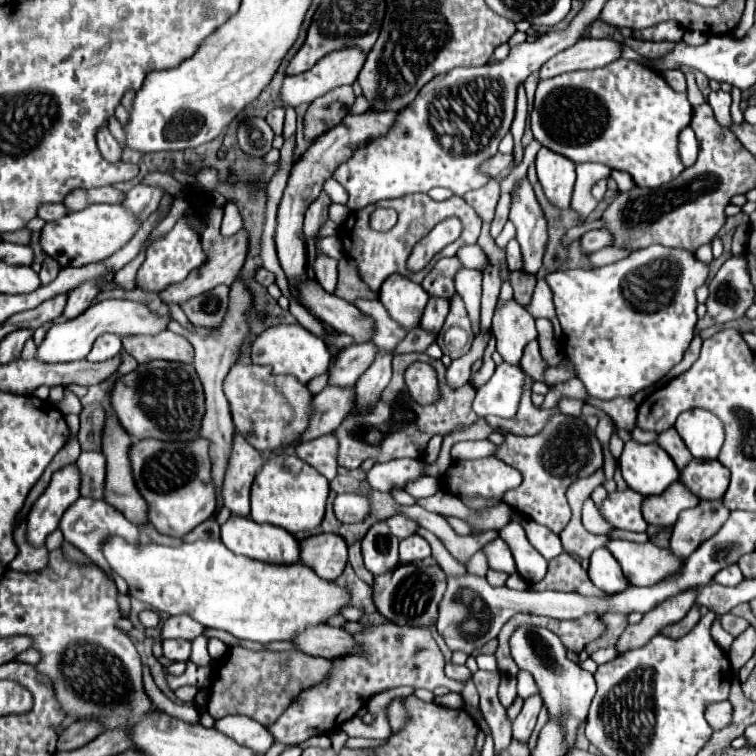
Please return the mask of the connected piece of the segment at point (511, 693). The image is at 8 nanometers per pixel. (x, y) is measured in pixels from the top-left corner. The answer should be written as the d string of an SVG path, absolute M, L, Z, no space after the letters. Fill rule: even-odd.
M501 675L501 685L499 685L499 699L503 703L503 707L509 707L513 703L513 699L517 697L517 679L513 675Z

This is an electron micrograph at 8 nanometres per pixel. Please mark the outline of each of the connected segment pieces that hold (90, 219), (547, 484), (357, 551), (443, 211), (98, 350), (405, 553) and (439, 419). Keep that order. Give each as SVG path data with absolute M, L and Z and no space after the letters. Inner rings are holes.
M91 205L83 211L69 213L61 223L47 223L41 231L41 247L61 267L83 267L103 261L125 247L139 227L137 217L123 205Z
M555 413L549 417L543 431L539 431L537 435L523 437L503 433L503 439L505 441L497 445L495 457L515 467L523 475L523 483L507 491L503 495L503 501L511 509L549 527L553 533L561 533L571 519L571 509L567 505L565 491L579 477L589 477L603 467L603 451L599 439L595 437L595 431L591 431L581 417Z
M353 543L353 545L349 545L349 563L353 565L353 569L355 569L355 573L369 585L369 587L373 587L373 575L365 569L365 565L363 565L363 557L361 557L361 547L359 547L359 543Z
M417 193L417 195L405 195L401 199L387 199L387 201L379 201L375 205L369 205L369 207L363 207L359 211L353 211L349 215L349 219L339 227L337 235L343 243L343 249L345 249L345 255L353 257L359 265L359 273L363 277L363 281L373 289L377 291L381 287L381 283L391 275L391 273L401 273L405 277L409 277L411 281L415 283L421 283L423 277L433 269L433 265L441 259L441 257L453 257L461 247L465 245L473 245L477 243L477 237L479 237L479 231L481 231L481 219L477 219L477 213L461 199L461 197L451 197L451 199L445 199L445 201L433 201L429 195L423 195L423 193ZM377 207L391 207L395 209L397 213L401 213L397 225L387 231L387 233L379 233L379 231L373 231L371 225L369 225L369 217L371 213L377 209ZM449 217L457 217L463 225L463 231L459 235L457 241L449 243L445 249L439 251L439 255L435 255L427 267L423 267L421 271L413 273L409 271L405 265L407 265L407 257L411 255L411 249L417 241L421 241L437 223L449 219Z
M101 335L101 339L95 341L91 353L87 355L87 361L107 361L113 359L115 355L119 355L119 351L123 349L121 339L117 335Z
M411 535L399 543L399 555L401 555L401 563L415 563L429 557L431 547L421 535Z
M417 353L397 355L391 383L383 391L381 401L377 403L375 411L365 417L357 417L355 409L353 409L353 413L349 413L349 417L345 417L341 427L335 431L335 435L339 439L339 465L341 467L357 469L365 459L375 459L377 463L385 463L385 461L401 459L401 457L419 459L425 455L427 443L433 435L445 437L457 429L473 425L479 419L471 409L471 403L475 397L475 387L471 383L465 383L463 387L457 387L457 389L449 387L447 379L445 379L445 365L439 359L431 359L429 355L425 355L425 357L427 357L427 363L431 363L435 367L439 381L443 381L443 391L441 391L443 397L429 407L421 407L421 405L413 403L413 399L409 399L409 393L405 389L403 375L405 375L405 369L413 361L423 359L423 355L417 355Z

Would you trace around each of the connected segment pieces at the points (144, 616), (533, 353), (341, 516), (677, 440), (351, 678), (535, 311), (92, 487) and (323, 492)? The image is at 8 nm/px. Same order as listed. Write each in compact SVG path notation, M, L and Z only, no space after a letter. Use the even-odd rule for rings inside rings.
M145 609L145 611L141 611L141 613L139 613L139 621L141 621L141 625L143 625L143 627L157 627L157 625L159 625L159 621L161 621L161 617L159 617L159 613L157 613L157 611Z
M533 340L526 345L525 351L523 351L523 359L521 359L521 367L531 375L533 381L545 383L545 369L549 365L543 361L543 357L539 353L537 340Z
M337 495L333 501L335 517L341 523L357 523L369 513L369 499L361 495Z
M675 429L663 431L663 433L659 435L659 439L657 439L657 445L661 445L661 447L671 455L671 459L675 461L675 465L677 465L679 471L683 471L685 465L693 459L693 455L689 453L689 449L685 447L683 439L677 435Z
M393 623L367 627L365 633L355 635L355 639L363 645L361 655L349 655L345 659L333 661L333 671L329 679L309 691L301 693L297 701L289 705L289 709L269 727L273 731L275 741L281 743L301 743L313 735L329 733L335 727L341 727L347 719L351 719L365 703L375 695L391 687L411 685L415 689L423 687L433 691L435 687L447 687L455 693L463 691L463 685L449 679L443 673L443 655L431 637L429 629L423 627L399 627Z
M537 281L537 287L535 287L535 293L533 293L533 299L531 299L531 305L527 307L529 313L533 317L547 317L547 319L553 319L555 317L555 305L553 305L553 293L551 293L551 287L547 285L547 281Z
M83 451L77 459L81 469L81 495L103 499L105 485L105 457L101 451Z
M287 451L271 455L255 477L251 487L251 519L255 523L271 523L289 533L313 531L325 515L325 501L329 495L329 481L319 475L309 463L301 461L295 453Z

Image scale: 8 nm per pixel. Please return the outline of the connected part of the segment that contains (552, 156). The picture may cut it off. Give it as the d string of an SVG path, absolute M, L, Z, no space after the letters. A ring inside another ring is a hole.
M541 147L535 165L547 199L557 207L567 209L571 205L575 183L575 163L555 151L549 151L547 147Z

